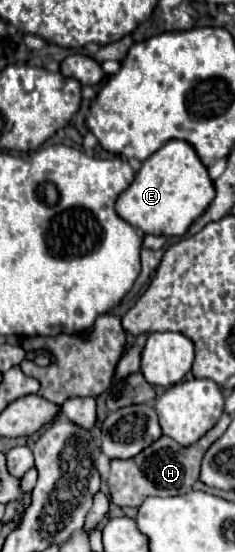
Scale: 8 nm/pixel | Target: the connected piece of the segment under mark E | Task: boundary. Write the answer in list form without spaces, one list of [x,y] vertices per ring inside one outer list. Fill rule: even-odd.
[[[173,139],[143,161],[133,183],[119,195],[115,211],[121,219],[143,233],[181,237],[213,199],[215,191],[213,181],[207,175],[207,167],[199,161],[189,143]]]

